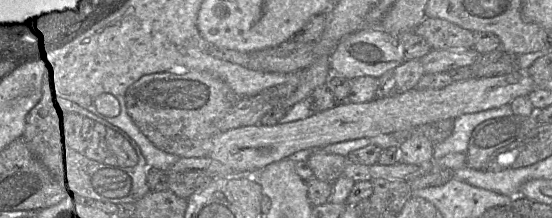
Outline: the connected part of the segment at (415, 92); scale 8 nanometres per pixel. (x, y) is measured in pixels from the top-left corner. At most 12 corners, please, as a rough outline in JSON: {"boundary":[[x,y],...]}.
{"boundary":[[517,70],[340,102],[219,132],[208,157],[249,176],[301,150],[510,104]]}

